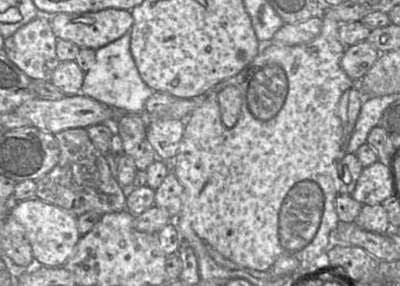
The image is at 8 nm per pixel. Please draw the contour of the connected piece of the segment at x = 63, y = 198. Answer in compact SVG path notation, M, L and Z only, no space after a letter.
M72 128L54 134L54 136L59 145L59 161L49 173L36 181L36 198L53 204L76 217L86 212L104 215L126 210L127 197L113 177L107 160L90 140L86 128Z

